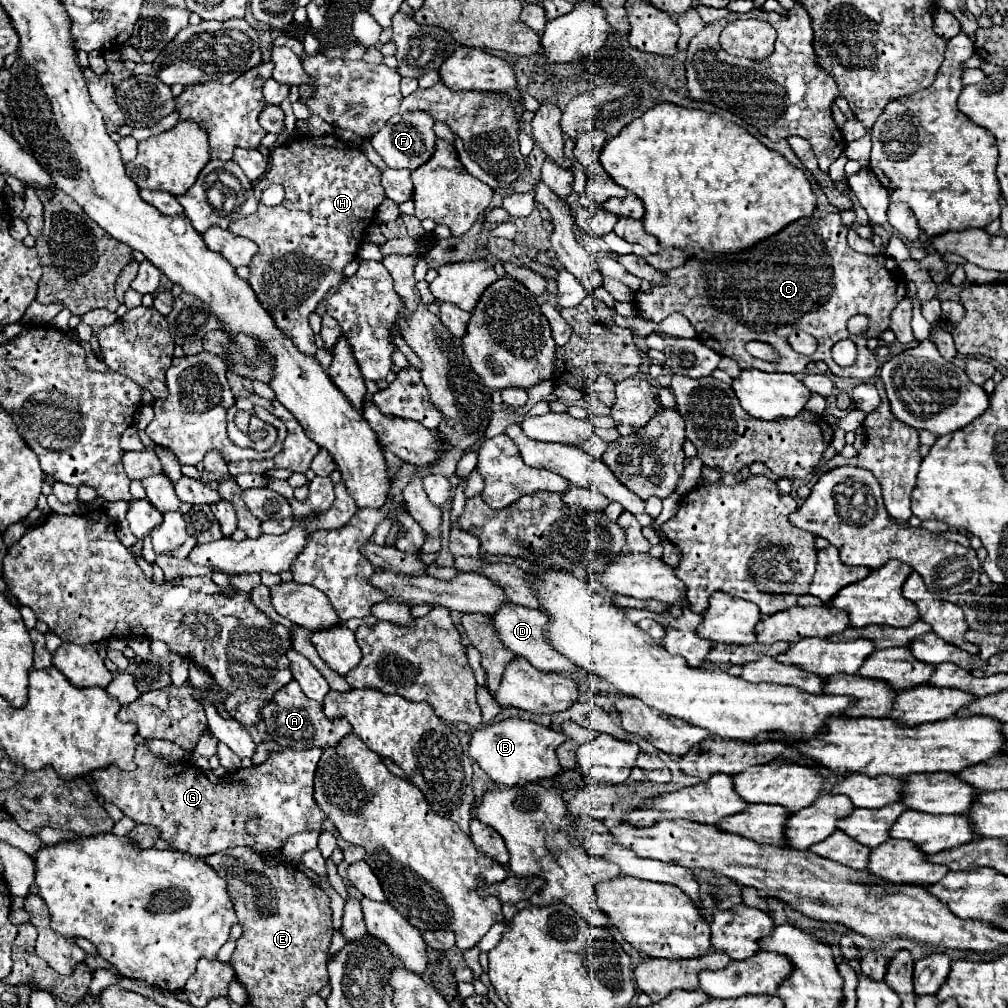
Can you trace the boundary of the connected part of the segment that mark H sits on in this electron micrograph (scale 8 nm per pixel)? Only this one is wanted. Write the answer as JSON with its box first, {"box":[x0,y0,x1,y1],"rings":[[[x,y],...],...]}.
{"box":[228,137,384,355],"rings":[[[306,137],[292,145],[282,145],[272,151],[272,167],[266,171],[262,179],[254,183],[254,197],[260,199],[262,191],[272,185],[280,183],[286,191],[284,201],[276,207],[258,205],[258,211],[246,219],[234,221],[228,231],[246,239],[252,239],[258,245],[258,253],[252,257],[248,283],[256,293],[260,305],[270,313],[276,327],[294,341],[296,349],[306,355],[316,353],[314,333],[308,325],[310,313],[316,305],[328,295],[332,287],[336,287],[344,279],[344,267],[356,259],[356,251],[364,241],[364,231],[374,221],[376,207],[384,201],[384,189],[380,185],[380,171],[366,159],[366,155],[358,147],[332,147],[326,145],[324,139]]]}

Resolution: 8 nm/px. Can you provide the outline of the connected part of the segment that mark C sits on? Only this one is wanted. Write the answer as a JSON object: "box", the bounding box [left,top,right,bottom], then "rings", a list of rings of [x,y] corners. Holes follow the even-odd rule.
{"box":[634,213,906,381],"rings":[[[830,213],[822,219],[816,217],[804,217],[786,229],[782,233],[754,245],[748,251],[742,253],[730,253],[726,257],[708,257],[708,253],[700,253],[698,257],[688,259],[680,269],[672,269],[668,273],[670,283],[652,287],[652,293],[638,291],[634,297],[636,311],[654,323],[664,321],[670,313],[682,313],[690,325],[696,329],[698,341],[714,349],[716,353],[724,357],[732,357],[742,369],[760,369],[760,371],[786,371],[786,373],[802,373],[810,361],[824,361],[832,375],[838,377],[854,377],[860,381],[870,381],[878,371],[878,361],[872,351],[868,351],[866,341],[870,337],[878,337],[884,329],[888,329],[890,313],[892,309],[906,297],[906,281],[902,281],[902,271],[898,263],[888,257],[888,271],[886,271],[886,257],[884,255],[862,255],[848,247],[846,243],[848,227],[842,223],[840,213]],[[854,315],[866,315],[868,317],[868,329],[860,335],[848,333],[848,319]],[[794,329],[810,331],[812,337],[818,341],[818,349],[814,355],[806,357],[788,345],[788,335]],[[840,339],[852,339],[858,347],[858,357],[854,365],[840,367],[832,359],[832,347]],[[748,341],[762,341],[776,349],[778,361],[762,361],[752,357],[746,351]]]}

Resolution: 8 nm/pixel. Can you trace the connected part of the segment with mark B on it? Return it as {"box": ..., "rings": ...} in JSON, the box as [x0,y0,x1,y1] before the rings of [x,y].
{"box":[468,719,566,787],"rings":[[[506,719],[500,723],[492,723],[488,727],[482,727],[480,731],[474,731],[468,751],[492,781],[496,781],[498,785],[512,787],[512,785],[538,783],[542,779],[556,777],[562,771],[556,757],[556,749],[564,741],[566,737],[562,731],[554,731],[534,721]]]}

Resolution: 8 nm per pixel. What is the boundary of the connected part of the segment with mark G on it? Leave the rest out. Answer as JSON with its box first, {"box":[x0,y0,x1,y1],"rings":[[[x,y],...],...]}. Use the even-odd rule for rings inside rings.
{"box":[92,745,326,859],"rings":[[[138,745],[138,767],[134,771],[100,769],[100,773],[92,773],[92,781],[106,803],[114,803],[136,823],[156,827],[174,851],[204,859],[218,851],[246,845],[258,853],[266,853],[282,849],[284,841],[294,833],[308,829],[322,831],[326,817],[316,809],[316,801],[312,801],[312,781],[320,755],[322,749],[282,749],[282,753],[272,755],[266,763],[228,773],[212,785],[198,767],[190,763],[164,765],[146,745]],[[252,817],[260,821],[256,835],[250,835],[244,827]]]}

